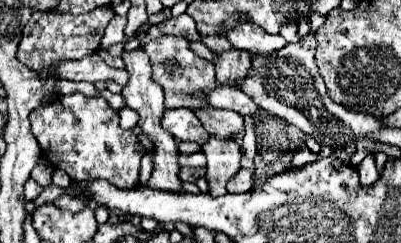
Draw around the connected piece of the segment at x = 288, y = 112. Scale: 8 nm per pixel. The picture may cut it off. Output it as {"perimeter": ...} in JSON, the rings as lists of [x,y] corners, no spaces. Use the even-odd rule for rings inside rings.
{"perimeter":[[[303,37],[299,43],[287,43],[283,49],[269,55],[253,55],[251,69],[243,81],[229,81],[229,85],[241,89],[249,95],[261,109],[285,119],[287,123],[299,127],[309,137],[321,143],[321,155],[337,157],[351,165],[351,155],[355,151],[357,139],[363,139],[367,133],[383,129],[381,119],[367,113],[349,111],[343,105],[335,105],[327,97],[327,87],[319,77],[317,65],[313,61],[317,41],[313,37]]]}

